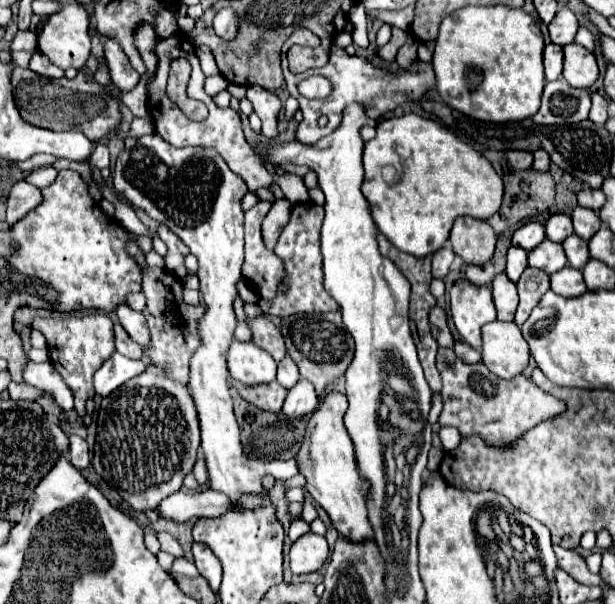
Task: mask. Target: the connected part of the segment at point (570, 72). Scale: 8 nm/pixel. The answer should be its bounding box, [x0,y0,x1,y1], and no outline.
[562,44,598,88]

